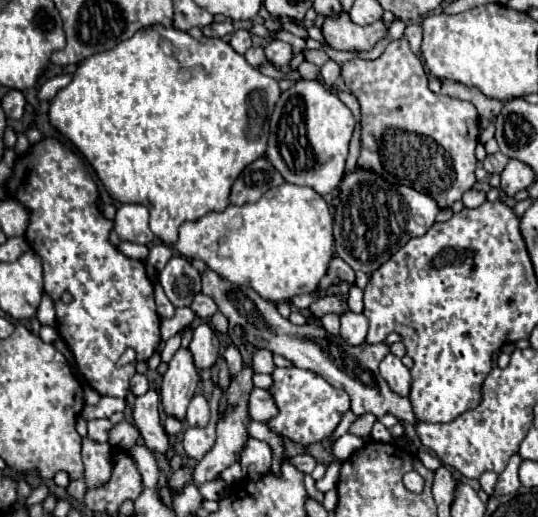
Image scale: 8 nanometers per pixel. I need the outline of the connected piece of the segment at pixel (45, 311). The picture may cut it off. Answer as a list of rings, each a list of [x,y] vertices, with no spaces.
[[[44,294],[40,306],[38,306],[38,312],[36,312],[36,318],[40,320],[40,324],[48,324],[48,326],[54,326],[56,324],[56,316],[54,316],[54,302]]]

